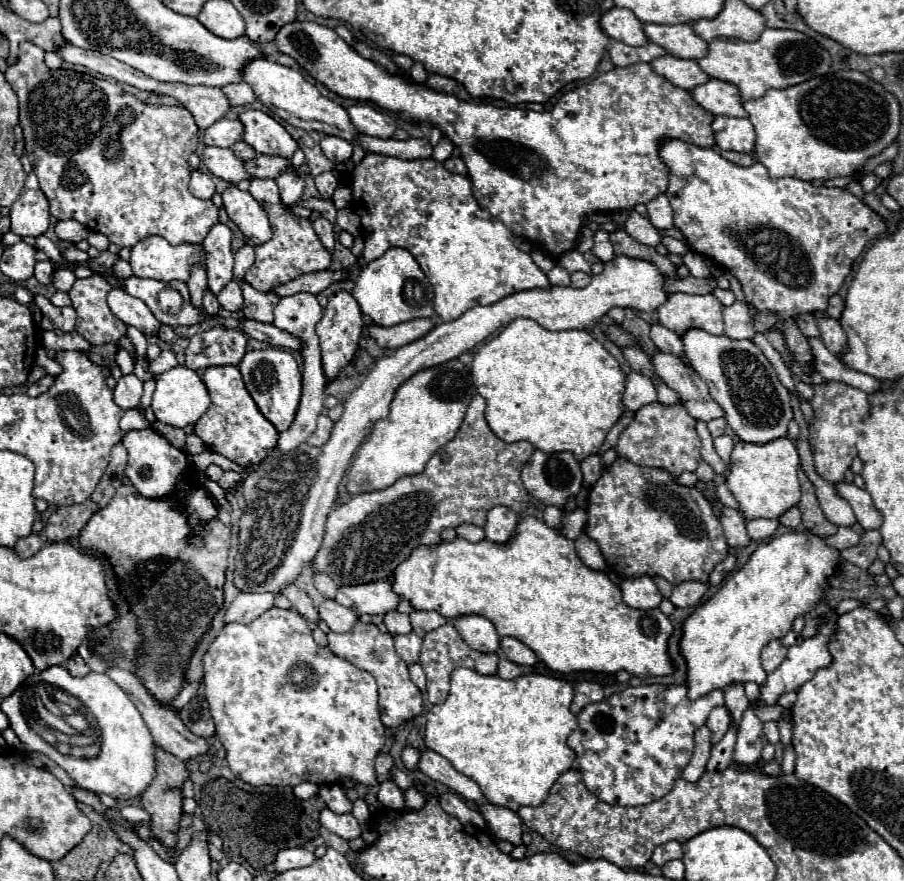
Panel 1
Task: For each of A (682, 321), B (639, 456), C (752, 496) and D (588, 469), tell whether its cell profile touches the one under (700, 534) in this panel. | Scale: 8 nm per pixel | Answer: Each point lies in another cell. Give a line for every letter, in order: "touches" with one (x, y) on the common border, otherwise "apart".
A: apart
B: touches (646, 465)
C: apart
D: touches (599, 477)

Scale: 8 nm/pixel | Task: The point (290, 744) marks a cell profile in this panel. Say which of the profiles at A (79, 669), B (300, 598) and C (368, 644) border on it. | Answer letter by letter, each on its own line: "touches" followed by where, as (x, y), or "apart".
A: apart
B: touches (302, 616)
C: touches (371, 675)

